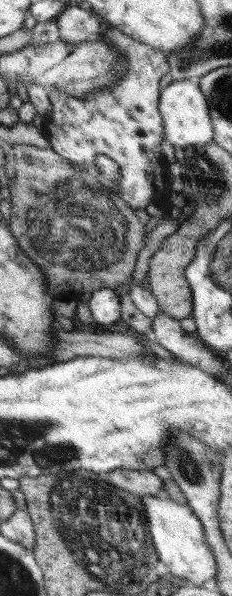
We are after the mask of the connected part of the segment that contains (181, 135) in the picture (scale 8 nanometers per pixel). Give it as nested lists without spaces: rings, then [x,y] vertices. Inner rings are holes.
[[[197,79],[172,80],[160,92],[159,112],[164,123],[164,140],[172,143],[174,147],[182,147],[186,150],[192,145],[208,145],[213,141],[214,128],[212,128],[208,104]]]

